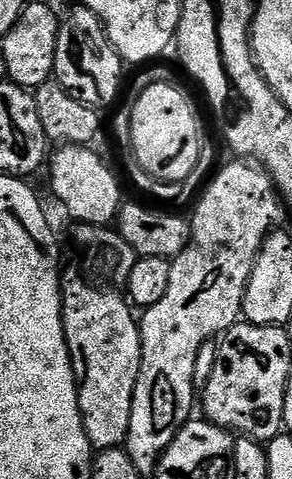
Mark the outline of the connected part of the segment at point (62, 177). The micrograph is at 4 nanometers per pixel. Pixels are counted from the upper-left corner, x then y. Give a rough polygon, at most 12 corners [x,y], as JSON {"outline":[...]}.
{"outline":[[89,146],[49,156],[55,197],[79,224],[113,224],[124,201]]}

